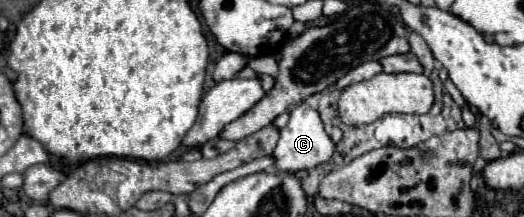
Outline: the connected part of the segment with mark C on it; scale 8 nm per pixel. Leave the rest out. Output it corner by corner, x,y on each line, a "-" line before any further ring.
303,101
299,105
295,105
295,109
291,111
291,119
289,119
287,127
281,129
281,137
277,141
277,147
273,149
273,159
275,159
275,167
279,171
295,173
301,169
313,169
313,167
329,161
333,151
335,151
335,145
329,139
329,135
325,133
319,113

